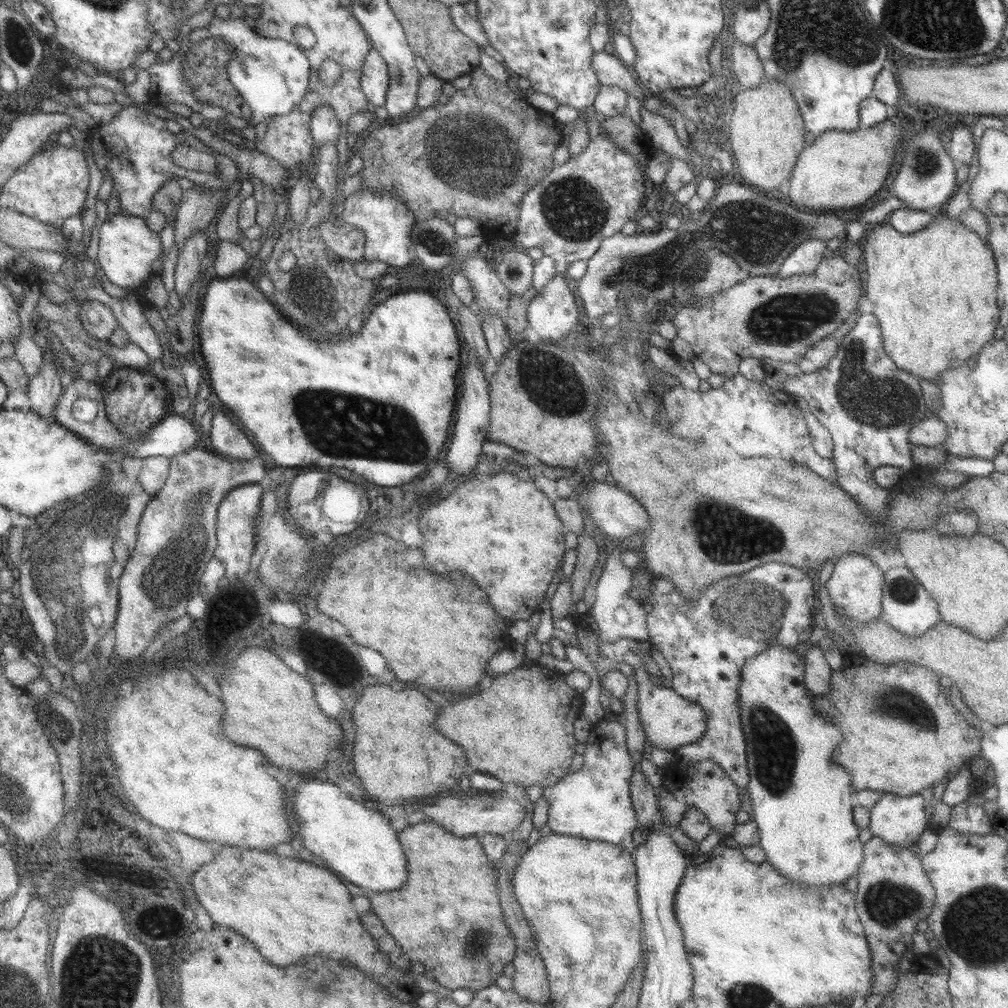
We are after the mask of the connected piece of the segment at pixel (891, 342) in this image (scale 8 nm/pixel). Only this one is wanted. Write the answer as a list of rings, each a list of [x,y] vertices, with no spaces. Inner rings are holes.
[[[935,213],[934,219],[927,224],[927,227],[912,234],[897,233],[886,222],[875,226],[877,228],[873,228],[871,232],[865,232],[867,238],[863,238],[861,242],[862,281],[866,297],[874,306],[872,313],[877,319],[880,328],[885,354],[893,361],[897,368],[908,372],[908,374],[915,375],[920,380],[933,382],[937,375],[942,374],[944,370],[951,370],[961,366],[968,358],[976,356],[986,342],[999,336],[998,316],[1000,315],[1000,307],[997,304],[1000,304],[1000,298],[997,298],[997,296],[1000,295],[998,293],[998,278],[993,253],[988,243],[979,238],[977,234],[971,233],[960,222],[949,220],[942,213]]]

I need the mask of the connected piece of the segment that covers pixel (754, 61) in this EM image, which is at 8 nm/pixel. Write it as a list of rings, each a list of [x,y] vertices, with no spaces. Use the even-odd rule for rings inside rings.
[[[734,40],[731,46],[731,62],[732,73],[741,89],[753,89],[761,84],[764,70],[752,45],[747,46]]]

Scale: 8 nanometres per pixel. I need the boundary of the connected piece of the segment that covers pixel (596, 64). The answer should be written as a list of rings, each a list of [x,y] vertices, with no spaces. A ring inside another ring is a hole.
[[[604,51],[595,52],[591,61],[599,85],[615,86],[628,96],[640,99],[644,89],[640,87],[633,71],[624,65],[614,54]]]

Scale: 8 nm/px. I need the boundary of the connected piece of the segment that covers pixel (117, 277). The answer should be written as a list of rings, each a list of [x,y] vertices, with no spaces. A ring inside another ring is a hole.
[[[119,213],[99,226],[99,251],[97,262],[106,279],[113,284],[126,288],[138,289],[154,274],[154,262],[163,252],[163,242],[157,232],[147,225],[146,218]]]

